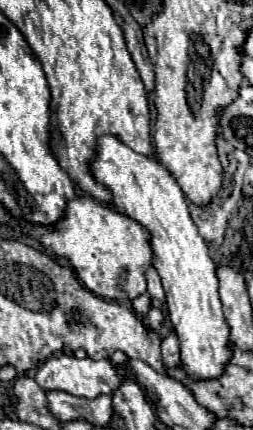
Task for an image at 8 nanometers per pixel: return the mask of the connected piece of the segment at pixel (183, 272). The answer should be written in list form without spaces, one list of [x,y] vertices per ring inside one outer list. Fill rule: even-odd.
[[[115,136],[99,138],[99,152],[95,154],[95,160],[91,162],[91,172],[101,184],[105,184],[113,192],[113,210],[133,218],[135,222],[145,226],[151,234],[151,246],[155,252],[153,266],[157,268],[161,282],[163,282],[169,316],[171,316],[175,334],[181,342],[181,364],[183,364],[185,372],[191,374],[195,380],[217,378],[231,358],[231,352],[227,348],[229,330],[227,330],[227,324],[225,324],[225,318],[221,312],[221,300],[217,294],[215,262],[211,260],[209,248],[207,248],[205,240],[199,236],[197,226],[193,224],[193,220],[189,216],[189,208],[187,208],[187,200],[183,196],[183,190],[179,190],[179,184],[175,182],[175,178],[171,178],[169,170],[163,164],[159,164],[159,160],[133,152],[129,146],[119,142]]]

